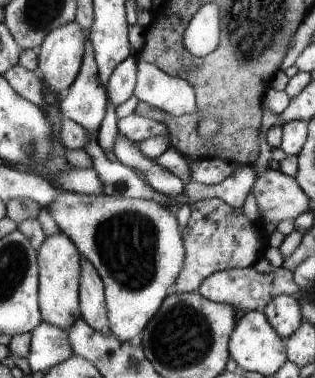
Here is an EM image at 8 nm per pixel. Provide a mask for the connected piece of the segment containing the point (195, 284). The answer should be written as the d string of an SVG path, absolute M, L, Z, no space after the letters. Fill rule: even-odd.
M202 199L190 203L192 215L186 227L182 227L184 243L184 267L180 269L174 287L176 293L196 293L200 283L216 273L228 269L246 269L252 267L266 253L266 235L260 223L250 223L242 209L234 209L222 199Z

